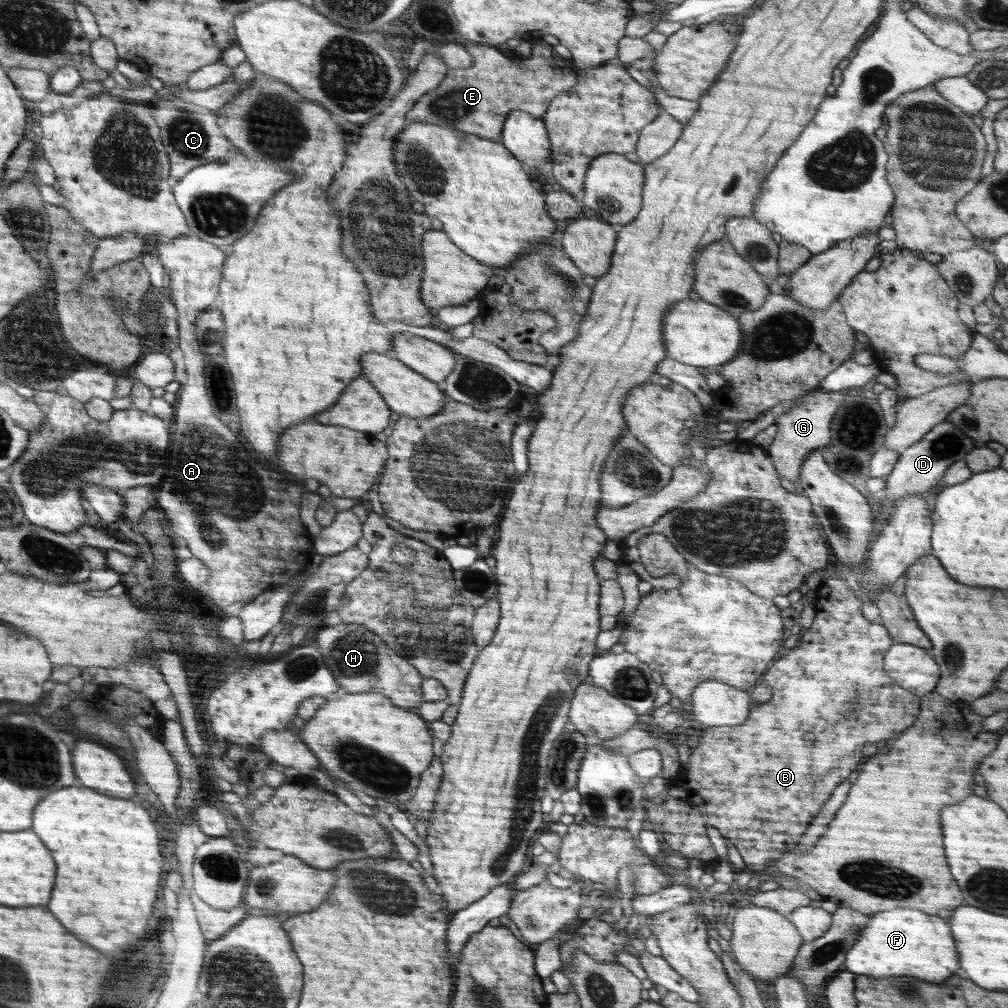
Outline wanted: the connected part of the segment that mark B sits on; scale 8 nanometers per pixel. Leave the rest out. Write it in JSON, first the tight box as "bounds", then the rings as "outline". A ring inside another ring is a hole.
{"bounds":[645,578,921,873],"outline":[[[829,578],[824,582],[822,582],[814,593],[816,594],[816,600],[813,602],[813,607],[815,608],[815,619],[812,621],[812,624],[810,624],[810,626],[807,627],[807,630],[805,631],[804,635],[801,637],[802,640],[798,642],[798,646],[796,646],[796,648],[791,648],[788,654],[784,656],[784,658],[779,658],[774,660],[773,661],[774,664],[771,663],[762,676],[761,680],[765,682],[768,686],[771,686],[774,692],[774,696],[770,698],[770,702],[756,703],[752,701],[751,704],[762,704],[762,706],[752,706],[754,710],[751,710],[751,712],[754,712],[754,714],[749,715],[748,720],[750,720],[750,722],[746,722],[744,726],[740,724],[740,725],[729,726],[729,727],[707,727],[706,732],[708,732],[708,734],[706,734],[706,732],[704,732],[704,734],[701,734],[702,739],[700,740],[700,744],[698,744],[698,746],[696,746],[696,748],[692,750],[692,754],[690,754],[689,757],[690,760],[688,760],[687,769],[681,772],[680,777],[673,780],[670,791],[668,791],[669,799],[664,800],[662,804],[650,803],[650,806],[646,808],[645,826],[647,826],[649,830],[658,832],[660,837],[660,842],[663,842],[663,850],[666,850],[671,854],[684,856],[687,859],[701,857],[699,861],[702,863],[702,866],[708,866],[708,865],[717,866],[719,859],[716,858],[714,847],[711,846],[711,843],[706,836],[706,828],[708,828],[708,826],[713,826],[715,829],[718,829],[720,831],[720,834],[725,839],[729,840],[730,842],[732,842],[732,844],[734,844],[734,846],[736,846],[738,852],[740,852],[744,862],[746,863],[745,869],[747,869],[748,871],[752,871],[752,873],[764,872],[764,870],[768,870],[768,867],[770,865],[773,865],[774,860],[778,860],[780,856],[782,856],[782,854],[786,852],[786,850],[792,850],[792,848],[794,848],[794,846],[798,844],[798,840],[800,840],[800,838],[804,836],[804,832],[806,832],[806,828],[808,828],[808,822],[810,822],[810,820],[812,820],[812,818],[814,818],[814,816],[816,816],[816,814],[820,812],[820,808],[822,808],[822,806],[824,806],[824,804],[828,802],[828,798],[832,796],[832,792],[836,790],[836,786],[838,786],[840,782],[844,782],[844,780],[846,780],[846,778],[848,778],[848,776],[850,776],[850,774],[852,774],[852,772],[854,772],[854,770],[858,768],[858,764],[860,764],[860,760],[862,760],[862,746],[864,746],[864,744],[868,744],[868,742],[880,742],[882,740],[887,741],[889,738],[892,737],[896,737],[897,739],[898,737],[900,737],[900,735],[904,733],[904,731],[908,731],[908,729],[914,724],[914,721],[917,719],[918,713],[920,712],[919,704],[921,701],[921,697],[916,696],[913,692],[910,692],[905,688],[902,688],[899,684],[896,684],[895,680],[891,679],[890,676],[887,675],[887,672],[883,669],[883,660],[885,654],[888,652],[888,649],[893,645],[891,635],[887,631],[885,625],[882,625],[879,620],[875,620],[875,621],[867,620],[864,617],[864,615],[862,615],[861,608],[863,602],[855,595],[854,591],[851,591],[851,588],[849,587],[849,583],[844,579]],[[808,732],[816,736],[816,742],[812,742],[812,744],[806,744],[806,742],[804,742],[804,734],[808,734]]]}

